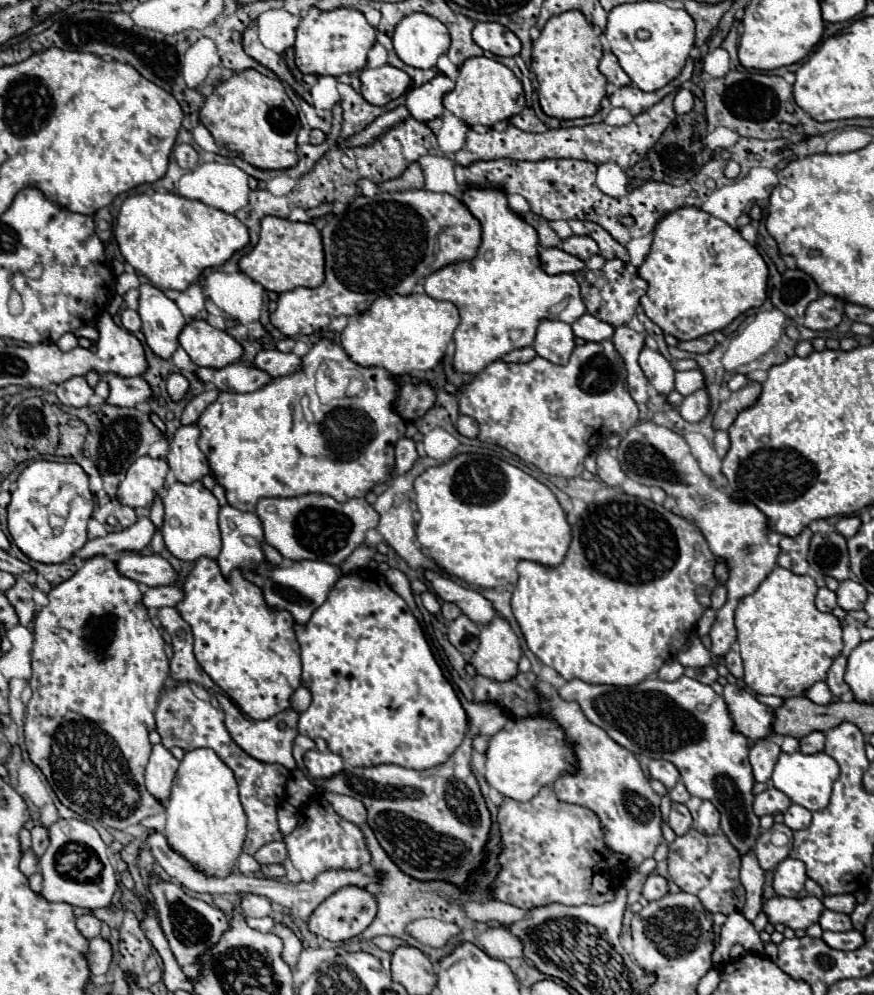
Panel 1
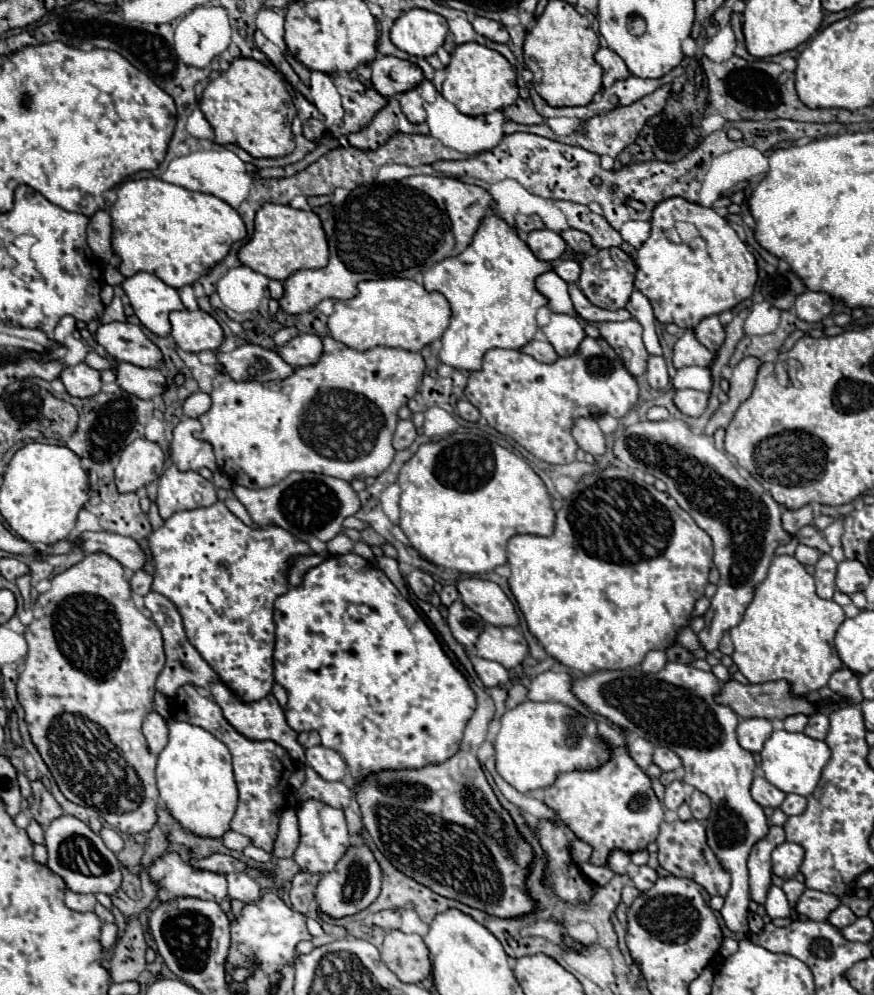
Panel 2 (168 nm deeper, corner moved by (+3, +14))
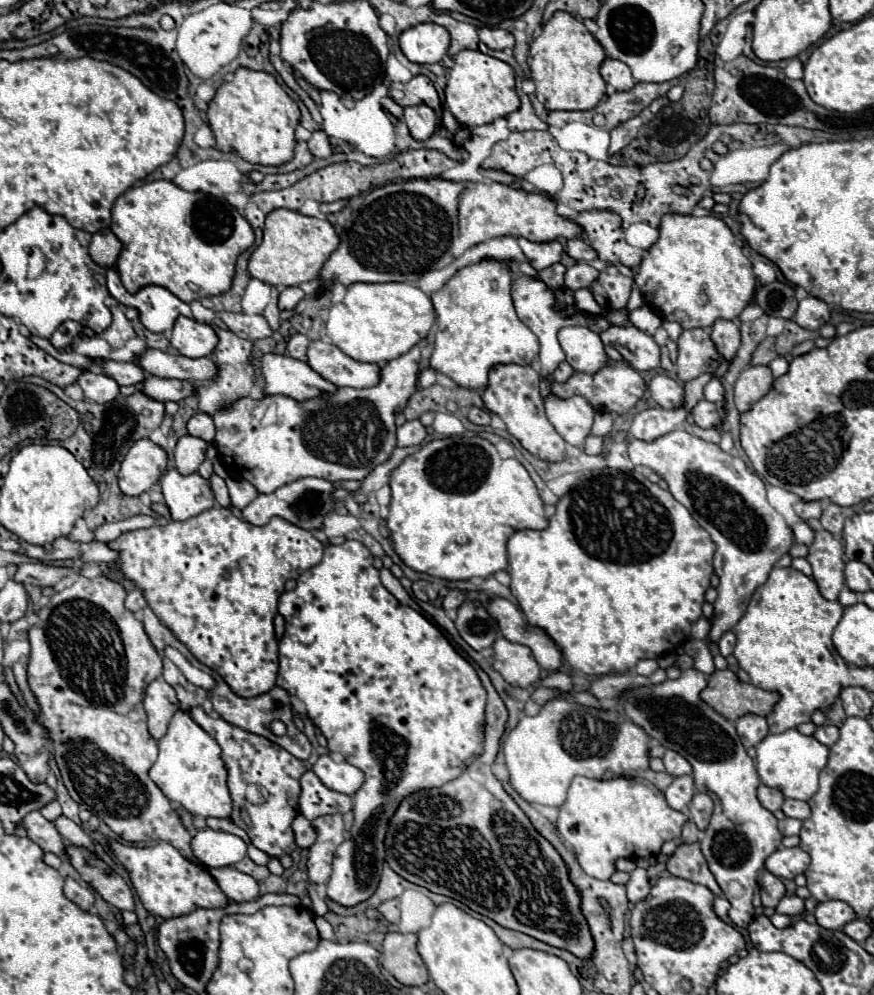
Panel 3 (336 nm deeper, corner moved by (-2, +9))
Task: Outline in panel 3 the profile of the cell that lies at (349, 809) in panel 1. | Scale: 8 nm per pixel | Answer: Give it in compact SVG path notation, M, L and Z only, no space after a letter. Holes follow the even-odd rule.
M313 771L303 773L301 777L301 797L299 797L299 809L301 813L313 821L315 817L327 815L327 813L347 813L351 811L351 797L345 793L337 793L329 787L325 787L319 777Z

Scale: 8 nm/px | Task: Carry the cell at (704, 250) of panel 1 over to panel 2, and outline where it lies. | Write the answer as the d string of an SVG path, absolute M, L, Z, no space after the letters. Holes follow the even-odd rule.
M670 198L670 200L662 200L662 204L658 204L654 208L654 216L650 222L652 222L650 238L638 248L638 256L636 256L638 272L636 272L634 286L650 300L656 320L660 324L672 322L680 328L696 328L700 324L700 320L720 314L724 310L730 310L738 302L752 296L754 284L758 280L756 258L746 248L746 244L738 238L738 234L732 230L732 226L728 224L726 218L718 216L712 208L704 208L700 204L692 204L682 198ZM678 220L692 222L698 228L700 236L694 238L690 244L684 244L674 228L674 222L678 222Z

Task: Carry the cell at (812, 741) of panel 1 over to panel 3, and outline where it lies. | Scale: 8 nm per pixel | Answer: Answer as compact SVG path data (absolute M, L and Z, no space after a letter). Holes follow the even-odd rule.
M821 725L821 727L817 727L817 729L815 729L813 737L815 737L817 741L821 741L823 745L831 747L831 745L839 739L839 729L837 729L837 727L833 727L833 725Z

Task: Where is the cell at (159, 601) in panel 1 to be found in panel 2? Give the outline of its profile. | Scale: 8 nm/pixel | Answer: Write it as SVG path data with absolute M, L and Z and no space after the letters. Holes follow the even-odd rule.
M142 570L134 572L134 576L130 580L130 588L134 590L134 594L146 596L150 592L150 588L152 588L152 576L146 574L146 572L142 572Z

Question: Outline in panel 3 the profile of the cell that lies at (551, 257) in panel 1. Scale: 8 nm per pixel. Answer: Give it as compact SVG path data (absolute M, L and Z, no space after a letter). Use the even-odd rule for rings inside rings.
M519 239L519 247L523 249L525 257L529 259L529 263L531 263L537 271L559 263L559 259L561 259L561 255L563 255L563 251L565 251L559 241L535 243L535 241L529 241L529 239Z

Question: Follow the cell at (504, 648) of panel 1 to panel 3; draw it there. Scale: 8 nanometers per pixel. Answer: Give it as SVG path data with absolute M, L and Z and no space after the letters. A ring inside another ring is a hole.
M499 637L493 645L493 669L515 687L529 687L539 679L541 667L531 649Z

